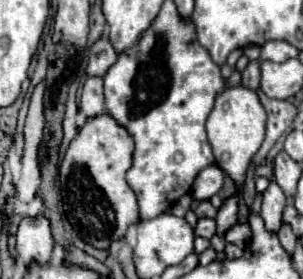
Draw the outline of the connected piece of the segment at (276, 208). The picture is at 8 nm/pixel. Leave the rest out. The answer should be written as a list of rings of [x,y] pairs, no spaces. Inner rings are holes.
[[[272,180],[270,186],[268,186],[268,190],[264,192],[262,212],[260,212],[260,216],[264,218],[264,224],[266,224],[268,230],[276,232],[276,230],[282,226],[284,206],[286,206],[286,196],[284,196],[284,192],[280,190],[280,186]]]

